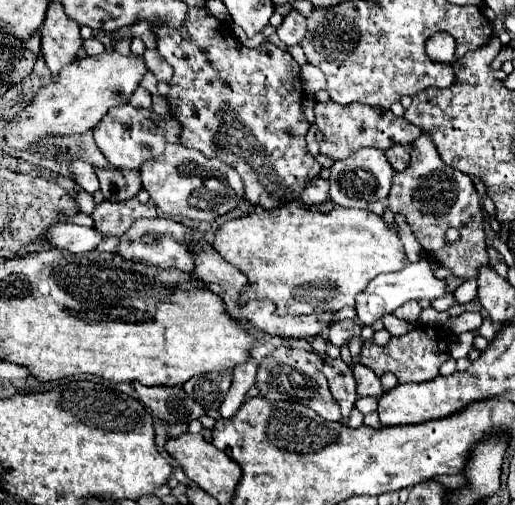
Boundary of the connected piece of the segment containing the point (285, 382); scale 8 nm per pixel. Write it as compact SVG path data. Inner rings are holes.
M288 346L276 348L258 366L256 386L260 390L260 396L266 398L268 402L278 402L278 400L298 402L302 406L312 408L324 420L342 422L342 414L338 410L338 402L334 402L334 398L330 394L330 388L326 386L326 376L322 374L322 362L324 362L324 358L320 354L316 354L316 352L296 350L296 348L288 348Z

